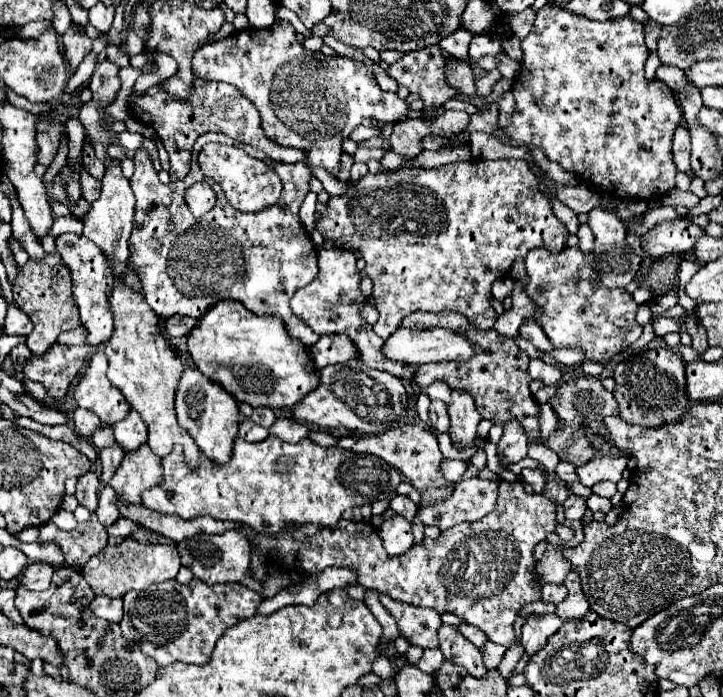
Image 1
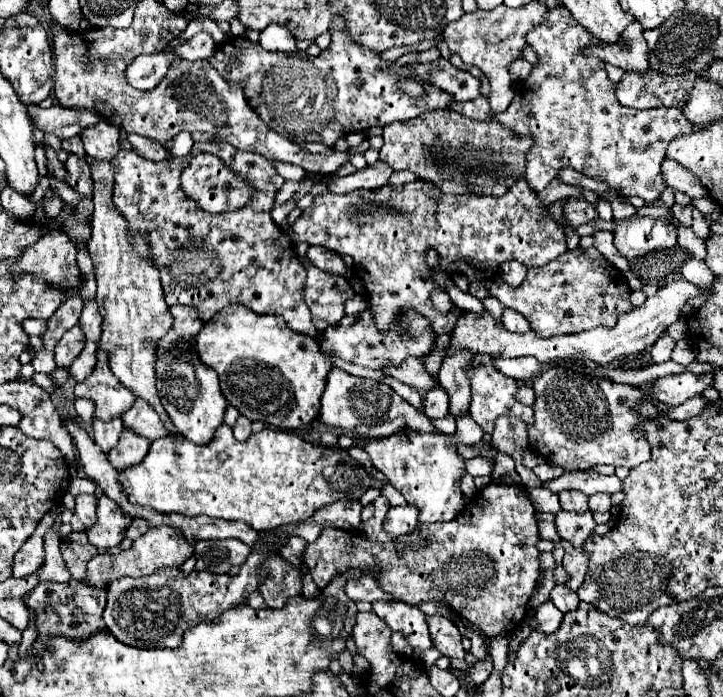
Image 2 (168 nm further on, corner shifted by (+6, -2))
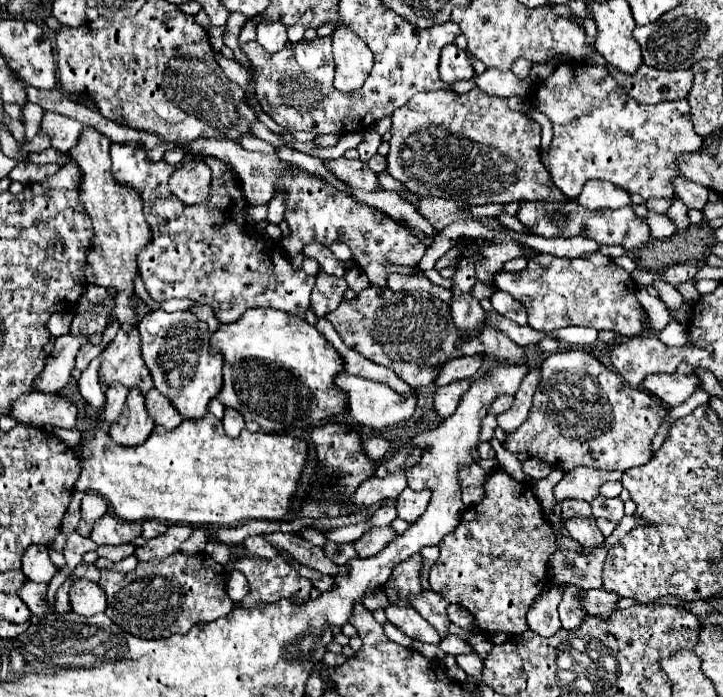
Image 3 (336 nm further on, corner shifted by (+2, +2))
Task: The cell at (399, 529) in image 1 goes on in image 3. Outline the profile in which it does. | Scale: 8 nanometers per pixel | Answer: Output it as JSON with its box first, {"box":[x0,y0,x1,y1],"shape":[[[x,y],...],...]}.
{"box":[397,487,429,523],"shape":[[[409,487],[397,497],[397,513],[399,513],[399,517],[403,519],[403,521],[407,521],[407,523],[415,523],[421,515],[423,515],[423,511],[425,511],[425,507],[429,505],[429,491],[421,491],[421,493],[415,493],[415,491],[411,491]]]}

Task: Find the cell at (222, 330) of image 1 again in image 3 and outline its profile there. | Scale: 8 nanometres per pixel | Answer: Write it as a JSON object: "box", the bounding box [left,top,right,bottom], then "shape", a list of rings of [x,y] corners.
{"box":[211,309,345,433],"shape":[[[249,309],[239,321],[219,325],[211,335],[211,347],[223,355],[223,391],[219,401],[237,409],[247,421],[257,421],[263,431],[283,433],[289,429],[305,429],[321,419],[345,411],[345,395],[333,387],[333,375],[343,371],[343,361],[335,347],[305,319],[293,319],[283,311]]]}

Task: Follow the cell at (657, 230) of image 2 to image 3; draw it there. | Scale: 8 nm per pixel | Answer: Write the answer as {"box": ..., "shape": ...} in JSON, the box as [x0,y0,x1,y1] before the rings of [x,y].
{"box":[517,201,651,251],"shape":[[[529,201],[523,203],[517,217],[523,225],[527,225],[535,235],[543,237],[571,237],[571,235],[585,235],[595,239],[599,245],[621,245],[625,251],[637,249],[651,239],[651,231],[645,219],[637,217],[629,205],[619,209],[603,209],[603,211],[589,211],[581,207],[577,201],[561,201],[561,203],[537,203]]]}

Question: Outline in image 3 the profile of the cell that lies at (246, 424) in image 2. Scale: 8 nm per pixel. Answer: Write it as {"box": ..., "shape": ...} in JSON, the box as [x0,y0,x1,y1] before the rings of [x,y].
{"box":[223,409,245,437],"shape":[[[227,409],[225,411],[225,417],[223,417],[223,427],[225,431],[233,437],[233,435],[239,435],[243,429],[245,429],[245,419],[239,411],[235,409]]]}

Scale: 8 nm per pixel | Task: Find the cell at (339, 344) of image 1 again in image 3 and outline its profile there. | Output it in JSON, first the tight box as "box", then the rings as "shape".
{"box":[327,287,527,387],"shape":[[[379,287],[363,289],[353,301],[341,301],[337,311],[331,311],[327,319],[333,323],[347,347],[355,349],[373,363],[393,369],[411,387],[425,387],[437,377],[437,367],[449,359],[463,355],[487,355],[499,359],[501,363],[523,365],[527,363],[527,353],[523,347],[515,345],[499,329],[483,325],[483,331],[471,339],[461,341],[451,319],[449,305],[441,299],[433,299],[429,293],[421,291],[381,291]]]}

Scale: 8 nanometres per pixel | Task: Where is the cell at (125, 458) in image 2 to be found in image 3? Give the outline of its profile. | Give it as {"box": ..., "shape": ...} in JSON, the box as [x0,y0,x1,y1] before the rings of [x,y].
{"box":[109,389,155,447],"shape":[[[133,389],[127,395],[125,411],[121,413],[121,423],[109,429],[109,437],[121,447],[137,447],[149,439],[153,427],[155,423],[153,419],[149,419],[149,413],[145,411],[143,395]]]}

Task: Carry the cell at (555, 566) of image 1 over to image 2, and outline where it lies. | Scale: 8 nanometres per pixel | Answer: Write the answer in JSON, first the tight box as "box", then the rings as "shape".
{"box":[555,511,595,547],"shape":[[[559,511],[555,515],[555,527],[561,539],[567,539],[575,547],[581,547],[585,539],[589,539],[591,531],[595,529],[595,519],[591,511]]]}

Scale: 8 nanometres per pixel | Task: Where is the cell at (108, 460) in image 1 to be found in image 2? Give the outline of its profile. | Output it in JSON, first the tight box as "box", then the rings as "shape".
{"box":[93,417,123,453],"shape":[[[121,417],[111,419],[111,421],[101,421],[101,419],[93,419],[93,441],[107,453],[117,445],[117,439],[123,431],[123,423]]]}

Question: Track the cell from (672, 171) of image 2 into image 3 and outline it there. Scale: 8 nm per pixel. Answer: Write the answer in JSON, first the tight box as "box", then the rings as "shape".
{"box":[673,175,707,209],"shape":[[[675,175],[673,187],[675,187],[675,195],[683,199],[683,203],[689,209],[703,209],[703,205],[707,203],[707,189],[701,187],[699,183],[693,183],[681,175]]]}

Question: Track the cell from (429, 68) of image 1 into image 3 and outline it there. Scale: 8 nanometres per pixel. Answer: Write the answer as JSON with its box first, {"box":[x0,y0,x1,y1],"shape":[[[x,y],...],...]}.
{"box":[439,43,477,84],"shape":[[[453,43],[445,46],[441,51],[439,73],[441,79],[448,84],[477,77],[465,51]]]}

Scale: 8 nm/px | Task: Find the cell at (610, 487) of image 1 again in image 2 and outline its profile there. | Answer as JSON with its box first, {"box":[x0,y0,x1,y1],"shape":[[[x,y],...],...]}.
{"box":[589,493,613,513],"shape":[[[595,493],[595,495],[589,497],[589,509],[591,509],[593,513],[595,513],[595,511],[599,511],[599,513],[611,511],[611,507],[613,507],[611,497],[605,495],[605,493]]]}

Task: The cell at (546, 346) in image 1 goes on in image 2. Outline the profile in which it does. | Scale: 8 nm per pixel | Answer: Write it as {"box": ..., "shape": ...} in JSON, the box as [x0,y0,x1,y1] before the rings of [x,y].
{"box":[501,307,531,333],"shape":[[[507,307],[501,313],[501,323],[503,323],[505,329],[509,329],[513,333],[527,333],[527,331],[531,331],[527,319],[521,313],[517,313],[513,309],[507,309]]]}

